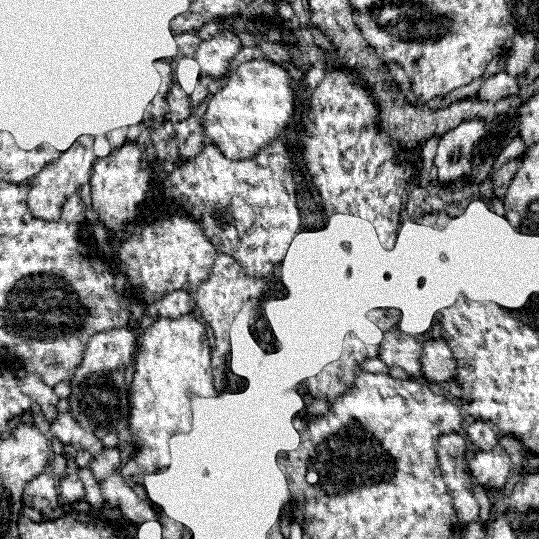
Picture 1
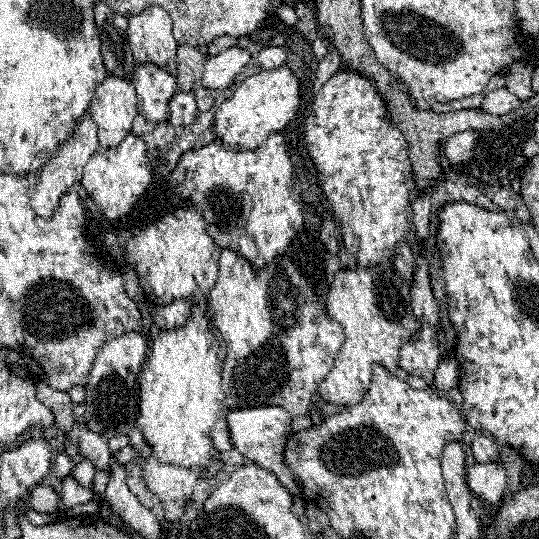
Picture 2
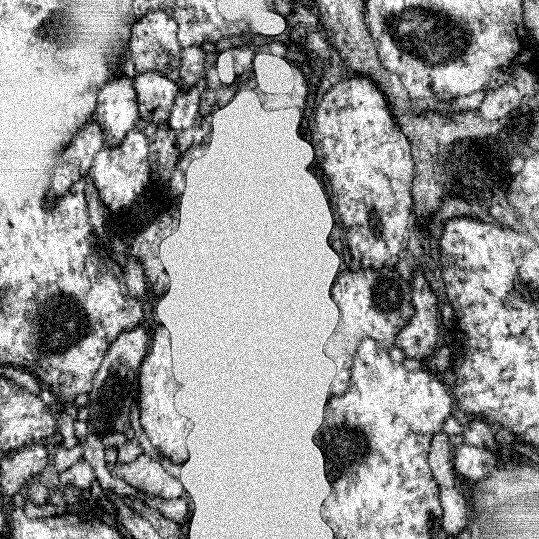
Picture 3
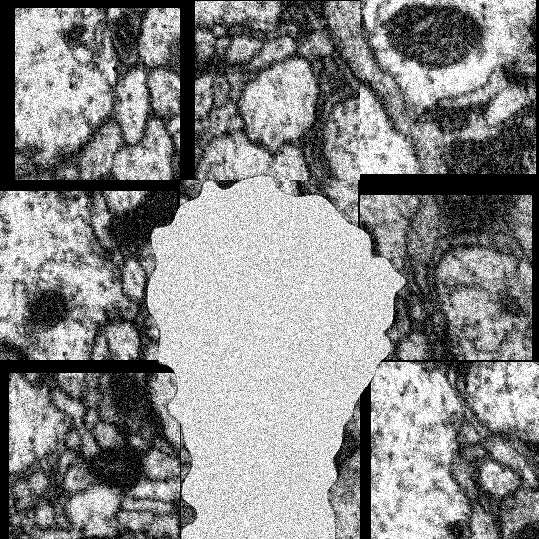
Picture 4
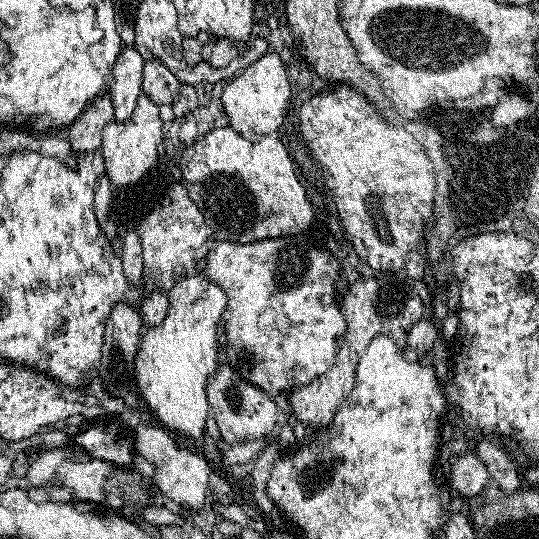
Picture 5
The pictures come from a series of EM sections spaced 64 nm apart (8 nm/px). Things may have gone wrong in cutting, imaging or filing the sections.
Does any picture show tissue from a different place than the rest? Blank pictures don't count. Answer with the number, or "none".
none

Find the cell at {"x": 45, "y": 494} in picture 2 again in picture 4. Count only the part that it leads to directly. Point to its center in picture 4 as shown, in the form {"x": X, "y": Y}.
{"x": 45, "y": 513}

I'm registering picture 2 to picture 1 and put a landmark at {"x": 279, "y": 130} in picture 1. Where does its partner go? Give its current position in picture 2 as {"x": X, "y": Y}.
{"x": 280, "y": 124}

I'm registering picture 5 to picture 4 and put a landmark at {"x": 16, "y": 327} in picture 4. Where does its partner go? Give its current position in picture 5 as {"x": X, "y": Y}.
{"x": 32, "y": 346}

